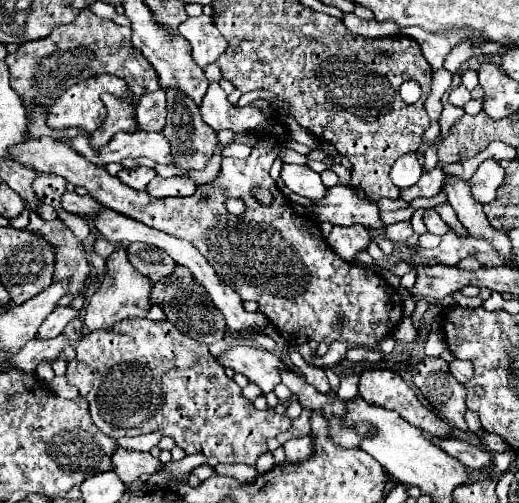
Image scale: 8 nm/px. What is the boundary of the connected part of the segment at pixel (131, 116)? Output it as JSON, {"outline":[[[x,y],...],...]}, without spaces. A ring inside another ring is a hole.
{"outline":[[[101,95],[101,101],[107,109],[107,117],[103,121],[103,125],[91,135],[91,149],[101,149],[103,145],[107,145],[113,135],[125,131],[125,133],[133,133],[137,131],[137,121],[135,121],[135,113],[131,109],[131,103],[127,99],[117,99],[111,95]]]}

